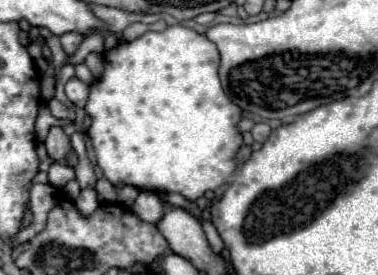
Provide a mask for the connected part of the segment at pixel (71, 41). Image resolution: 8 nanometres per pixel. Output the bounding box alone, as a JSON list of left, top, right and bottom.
[61,33,83,55]

